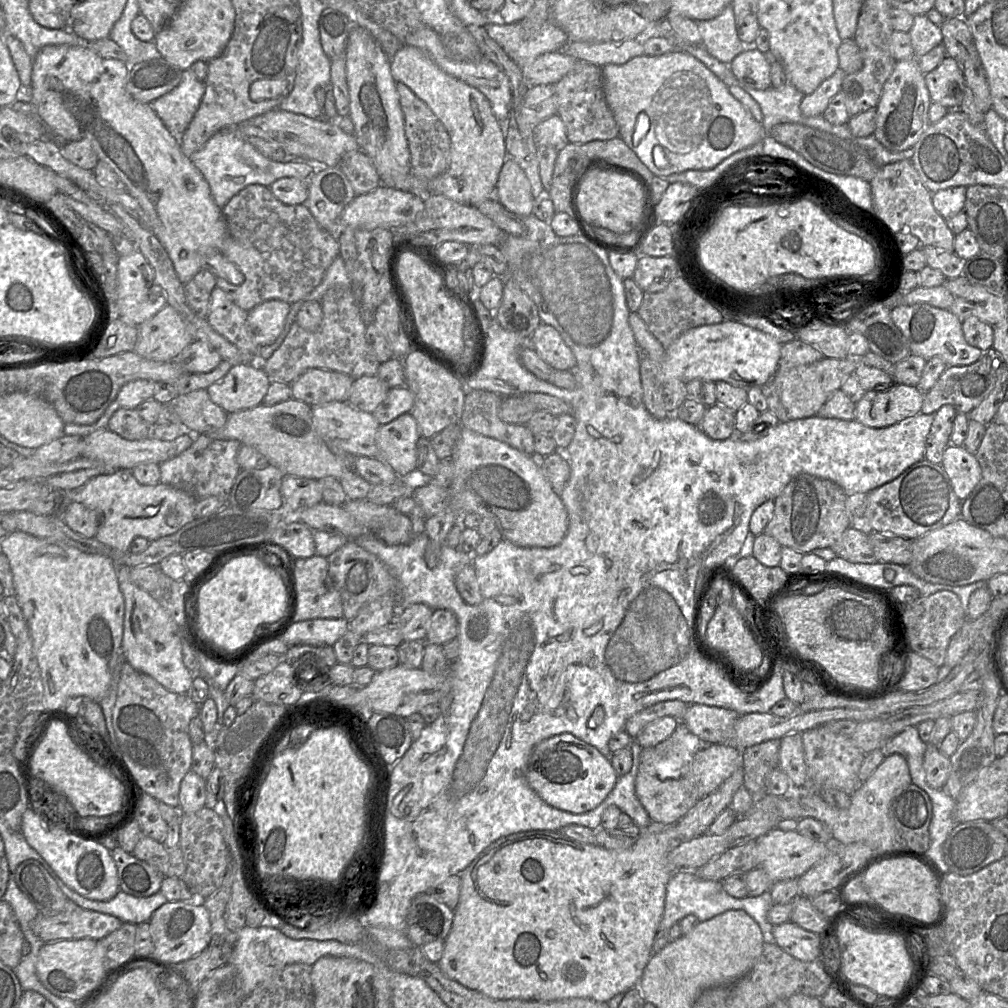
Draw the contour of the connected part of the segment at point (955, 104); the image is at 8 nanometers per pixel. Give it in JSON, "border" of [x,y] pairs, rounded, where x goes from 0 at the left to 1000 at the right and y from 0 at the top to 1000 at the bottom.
{"border":[[[938,55],[925,70],[917,73],[924,100],[939,108],[951,108],[957,89],[954,65]]]}

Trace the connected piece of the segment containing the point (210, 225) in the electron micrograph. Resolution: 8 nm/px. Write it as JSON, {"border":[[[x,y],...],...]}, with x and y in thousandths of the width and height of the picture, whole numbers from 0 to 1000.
{"border":[[[86,44],[45,46],[32,62],[31,102],[52,137],[64,142],[79,139],[90,142],[97,158],[110,166],[143,208],[148,228],[165,248],[178,278],[184,283],[203,266],[204,256],[219,247],[225,231],[224,220],[201,173],[180,150],[179,136],[167,130],[149,103],[137,101],[126,92],[128,69],[127,63],[102,58]]]}

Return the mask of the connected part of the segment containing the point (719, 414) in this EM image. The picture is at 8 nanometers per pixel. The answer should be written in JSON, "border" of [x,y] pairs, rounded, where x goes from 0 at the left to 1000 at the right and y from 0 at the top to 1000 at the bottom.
{"border":[[[710,400],[701,404],[691,424],[707,437],[718,438],[727,435],[730,433],[729,409]]]}

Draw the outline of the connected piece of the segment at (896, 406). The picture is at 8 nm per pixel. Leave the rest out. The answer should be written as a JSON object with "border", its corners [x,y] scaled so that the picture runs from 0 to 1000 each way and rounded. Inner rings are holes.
{"border":[[[869,383],[849,400],[848,417],[865,425],[884,423],[914,410],[916,397],[917,390],[910,383]]]}

